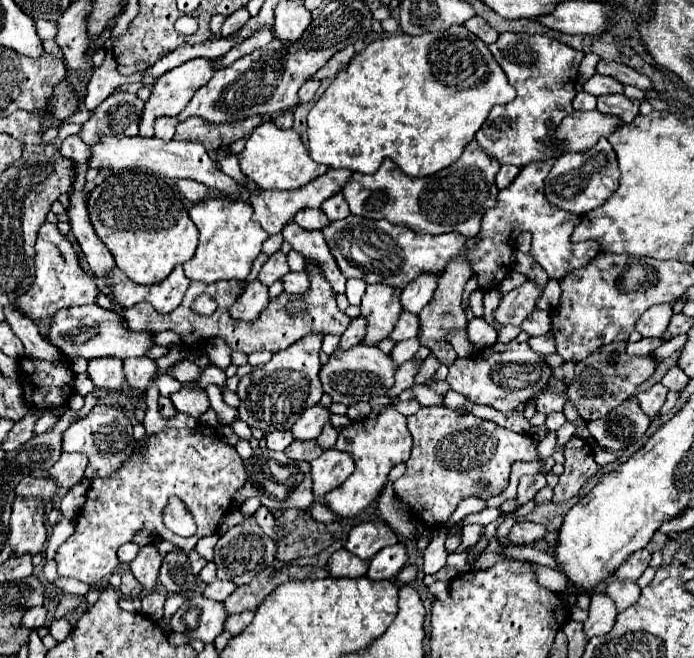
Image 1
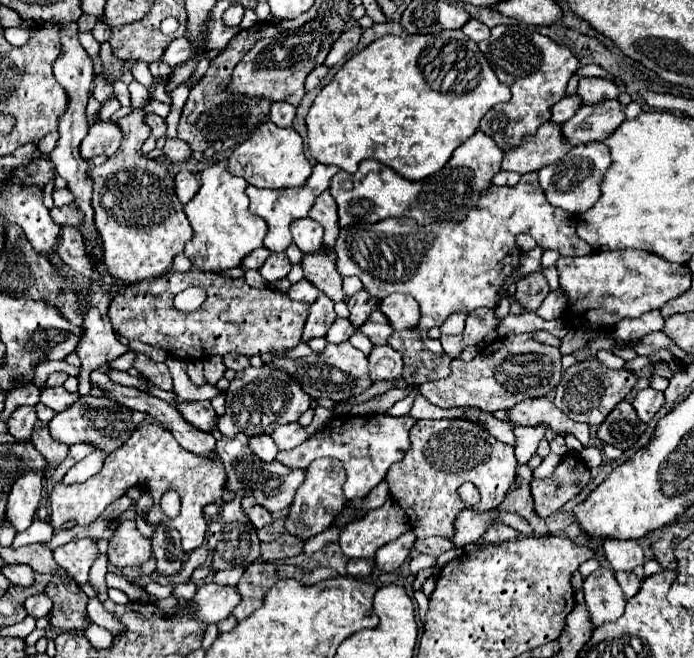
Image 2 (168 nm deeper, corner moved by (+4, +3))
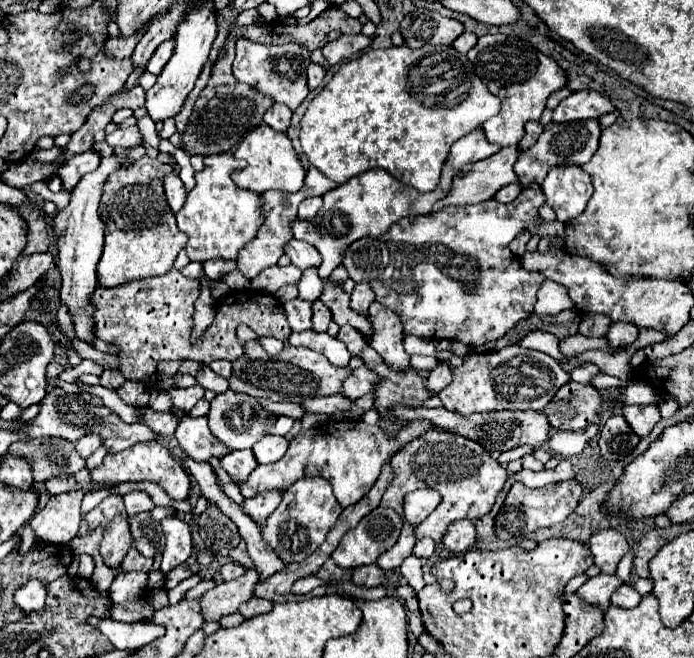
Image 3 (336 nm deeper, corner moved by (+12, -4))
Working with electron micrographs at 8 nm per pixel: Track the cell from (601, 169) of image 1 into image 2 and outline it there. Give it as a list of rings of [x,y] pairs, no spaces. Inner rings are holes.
[[[588,143],[572,147],[564,159],[558,159],[552,165],[546,165],[540,169],[540,185],[544,187],[548,203],[554,207],[562,207],[564,211],[570,211],[574,215],[580,215],[588,211],[600,197],[600,183],[604,179],[604,173],[610,165],[610,153],[604,143]]]

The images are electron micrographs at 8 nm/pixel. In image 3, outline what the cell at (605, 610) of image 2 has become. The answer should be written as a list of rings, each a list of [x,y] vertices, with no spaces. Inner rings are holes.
[[[598,574],[594,578],[588,578],[580,588],[578,588],[578,596],[588,602],[590,606],[606,612],[610,606],[610,596],[612,592],[622,584],[622,580],[618,580],[616,576],[608,576],[608,574]]]

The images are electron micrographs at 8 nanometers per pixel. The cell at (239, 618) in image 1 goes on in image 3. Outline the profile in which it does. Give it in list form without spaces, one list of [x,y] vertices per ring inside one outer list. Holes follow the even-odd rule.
[[[250,598],[248,602],[244,602],[244,604],[238,608],[238,612],[240,612],[244,618],[252,618],[252,616],[256,616],[256,614],[264,614],[264,612],[268,612],[270,608],[272,608],[272,604],[270,604],[268,600]]]

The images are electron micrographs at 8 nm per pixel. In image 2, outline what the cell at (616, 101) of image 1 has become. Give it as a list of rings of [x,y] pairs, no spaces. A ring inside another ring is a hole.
[[[606,101],[600,105],[582,105],[574,117],[560,125],[568,143],[584,145],[590,141],[604,141],[624,121],[624,111],[618,101]]]

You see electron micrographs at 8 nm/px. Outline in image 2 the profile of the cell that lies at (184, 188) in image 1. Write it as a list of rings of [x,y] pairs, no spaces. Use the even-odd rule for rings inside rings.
[[[186,169],[176,173],[174,183],[175,192],[178,199],[180,199],[180,203],[188,203],[196,195],[196,191],[200,187],[200,181],[196,179],[196,175],[192,171],[186,171]]]

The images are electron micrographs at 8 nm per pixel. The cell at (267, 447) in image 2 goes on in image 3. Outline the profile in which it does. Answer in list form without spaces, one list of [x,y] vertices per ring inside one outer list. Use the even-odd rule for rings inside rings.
[[[232,450],[220,460],[220,464],[232,476],[234,482],[244,482],[250,472],[258,466],[252,450]]]

